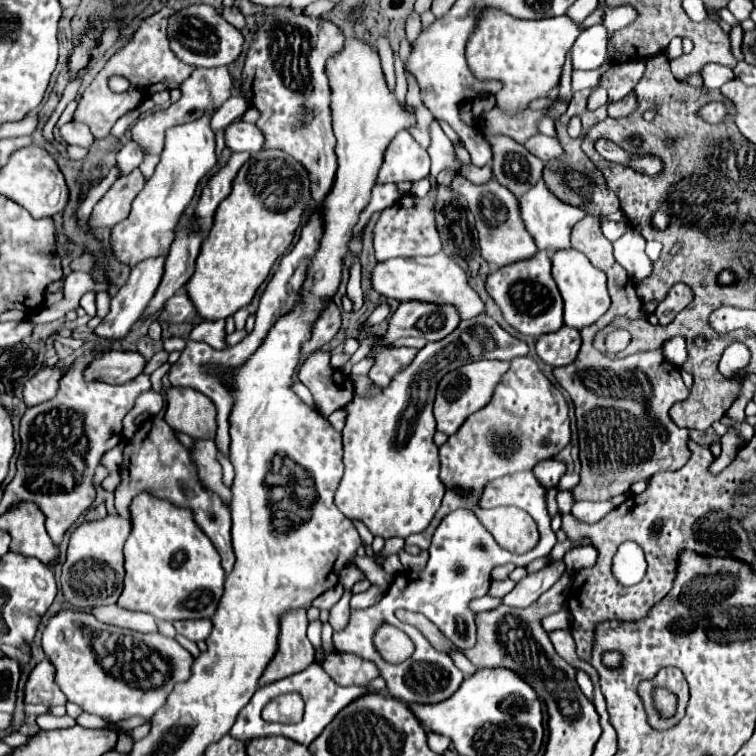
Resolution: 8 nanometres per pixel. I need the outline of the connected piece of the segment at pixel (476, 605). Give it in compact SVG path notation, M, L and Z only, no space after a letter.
M484 596L484 598L472 602L472 608L476 612L488 612L488 610L498 608L498 606L502 606L502 600L500 598L494 598L494 596Z

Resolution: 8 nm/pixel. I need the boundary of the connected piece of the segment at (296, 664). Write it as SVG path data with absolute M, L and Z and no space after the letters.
M292 610L280 620L280 640L274 660L260 678L260 686L296 674L314 662L314 648L306 636L306 610Z

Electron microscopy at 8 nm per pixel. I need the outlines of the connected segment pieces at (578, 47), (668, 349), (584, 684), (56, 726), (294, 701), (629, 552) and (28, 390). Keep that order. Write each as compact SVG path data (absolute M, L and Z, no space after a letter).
M592 26L584 30L572 46L574 70L596 70L606 60L608 32L604 26Z
M668 340L664 346L664 356L668 362L672 362L674 366L682 366L682 362L686 360L686 342L684 340Z
M578 670L578 686L580 686L580 690L584 692L584 696L586 696L588 700L592 700L592 690L594 690L594 686L592 686L590 676L588 676L584 670Z
M52 714L38 716L36 722L38 722L38 726L40 726L42 730L64 730L64 728L72 728L72 726L76 726L76 720L70 718L70 716L62 716L62 718L58 718L58 716L52 716Z
M284 694L274 698L262 712L262 718L266 722L286 722L294 724L302 720L304 712L304 702L300 694Z
M624 542L614 556L612 572L622 586L632 586L644 578L646 566L648 564L646 564L642 548L636 542Z
M46 368L46 370L40 370L36 376L32 376L24 386L26 406L36 406L54 398L58 392L60 378L62 378L62 372L56 368Z

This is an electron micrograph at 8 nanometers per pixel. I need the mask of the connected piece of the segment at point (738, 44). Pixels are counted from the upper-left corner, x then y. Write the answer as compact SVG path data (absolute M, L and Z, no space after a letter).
M740 26L732 28L732 32L730 32L730 42L732 42L732 52L734 52L734 56L736 56L738 60L742 60L742 36L744 36L744 32L742 32Z

